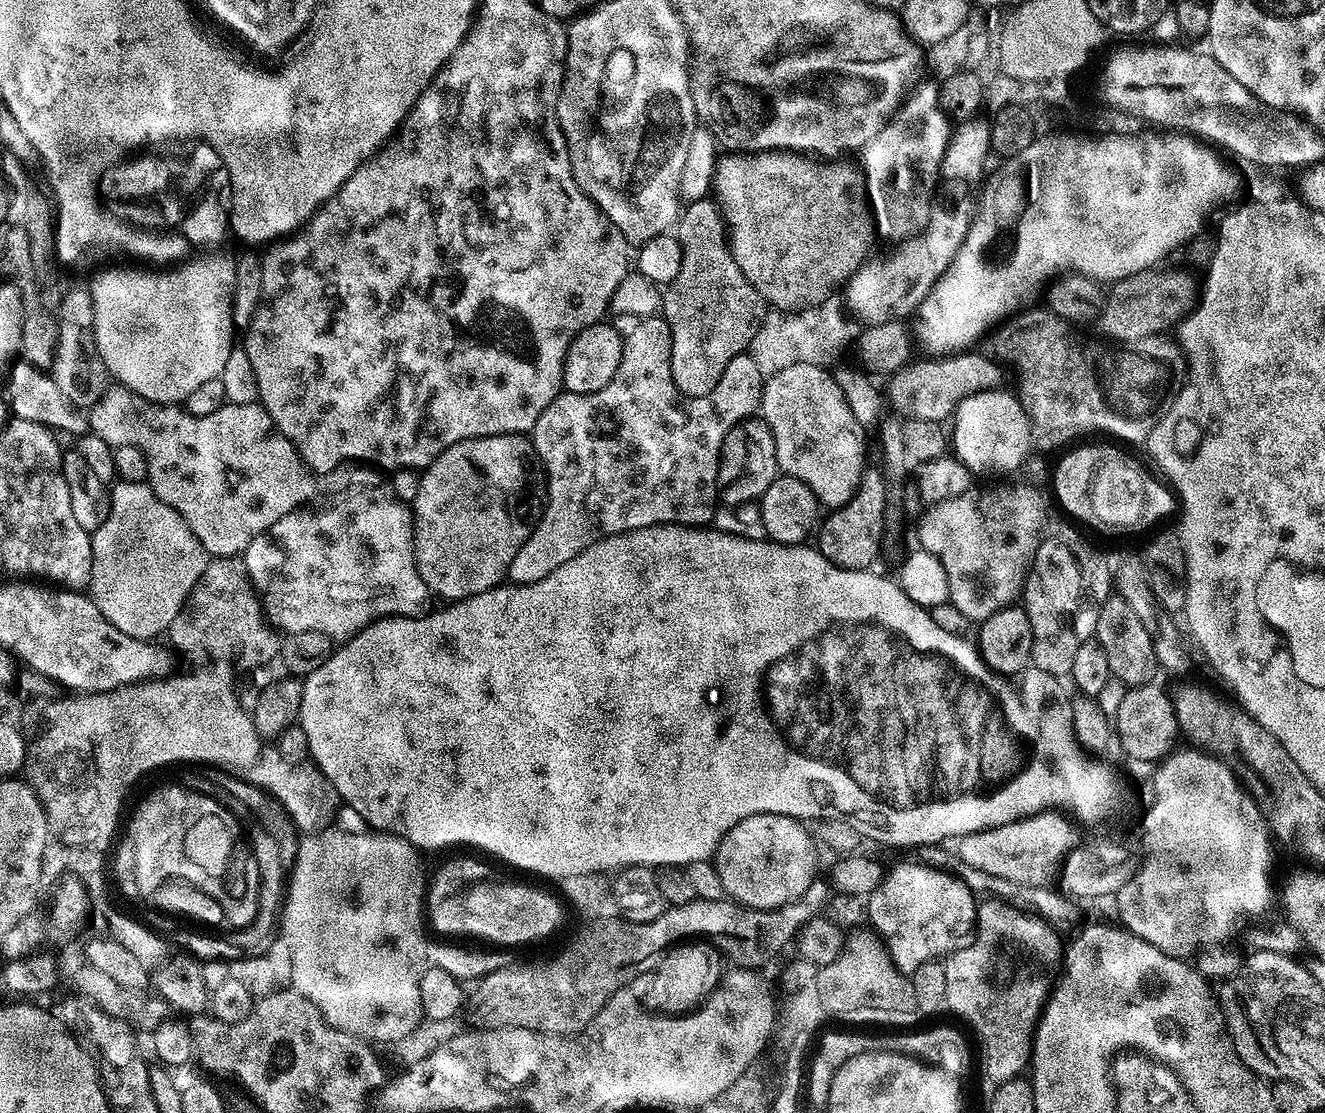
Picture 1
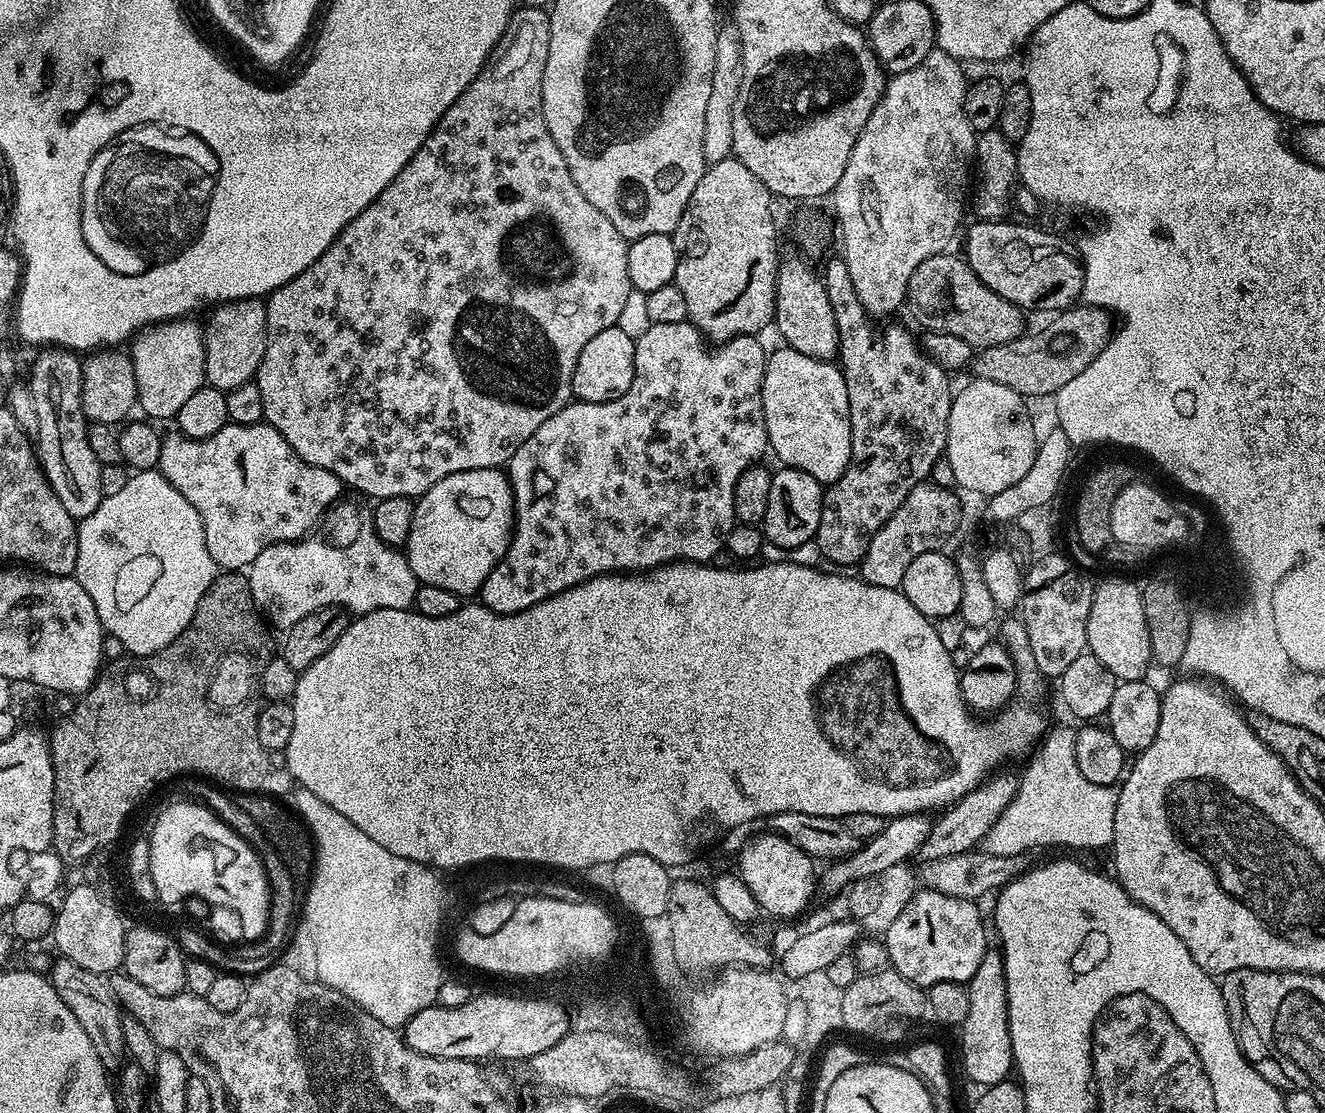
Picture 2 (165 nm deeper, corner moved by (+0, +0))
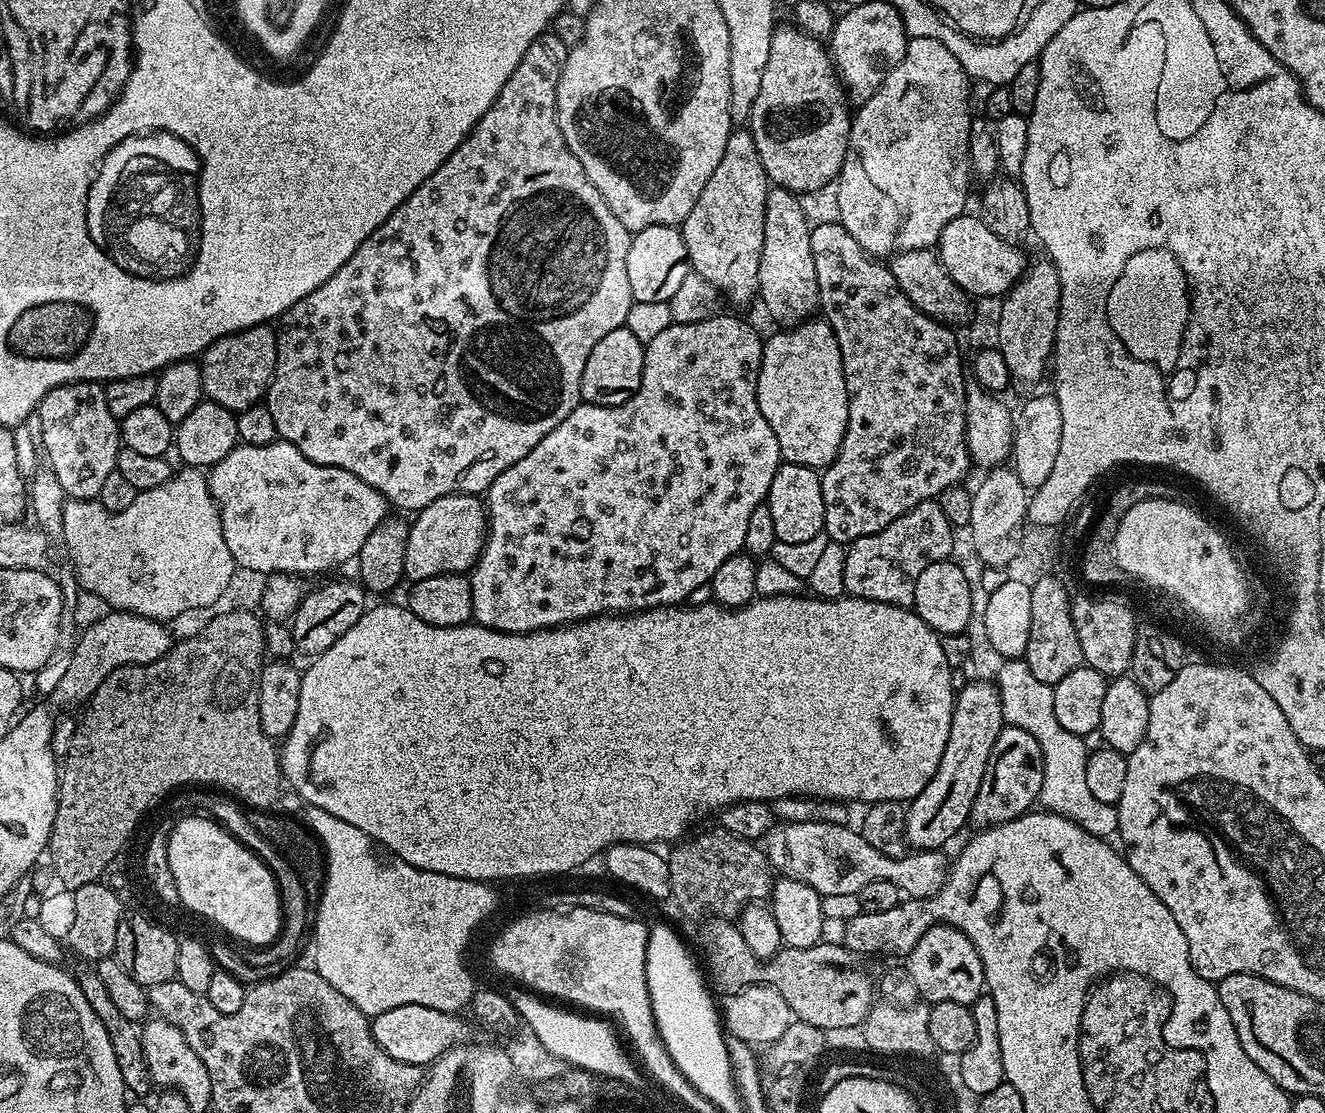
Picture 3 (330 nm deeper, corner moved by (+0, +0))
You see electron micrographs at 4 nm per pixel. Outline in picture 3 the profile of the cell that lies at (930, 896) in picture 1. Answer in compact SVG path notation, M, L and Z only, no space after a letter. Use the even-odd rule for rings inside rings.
M935 924L928 928L922 938L910 950L906 957L906 967L910 978L914 980L919 995L929 1005L938 1002L962 1002L971 1006L985 991L982 958L978 958L978 950L962 930L952 928L948 924Z

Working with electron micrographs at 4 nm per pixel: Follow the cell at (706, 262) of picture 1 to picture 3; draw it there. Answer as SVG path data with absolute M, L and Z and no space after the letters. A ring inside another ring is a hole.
M734 130L728 136L722 162L710 174L710 182L698 194L694 210L684 219L682 231L688 263L732 304L748 304L758 296L759 263L762 260L763 218L770 181L758 158L751 131Z

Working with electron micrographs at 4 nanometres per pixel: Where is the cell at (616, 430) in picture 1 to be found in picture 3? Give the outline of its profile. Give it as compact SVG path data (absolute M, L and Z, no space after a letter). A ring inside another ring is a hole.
M717 314L710 317L709 320L694 322L693 324L677 324L674 322L666 330L662 330L662 334L658 334L658 338L654 338L650 343L644 345L642 382L629 400L622 402L622 406L614 406L613 408L594 406L593 404L583 402L577 404L569 416L562 418L562 422L558 422L558 426L554 426L554 430L550 430L550 434L546 434L546 438L542 438L542 442L538 442L538 446L534 446L534 450L530 450L530 454L526 454L526 458L514 462L514 466L502 470L502 474L498 474L498 478L494 478L494 482L489 486L486 493L488 531L484 537L484 549L480 551L480 557L476 559L476 565L470 570L472 582L472 620L475 623L487 628L493 628L499 632L537 632L543 628L558 628L561 624L574 624L578 620L589 620L592 616L603 616L612 613L631 614L642 612L645 608L680 606L687 601L684 599L691 592L698 591L703 584L704 587L711 585L714 578L714 570L718 570L718 566L722 566L722 562L726 562L726 558L737 555L743 549L744 539L746 538L746 526L750 523L750 514L754 514L754 510L759 504L767 501L770 482L774 482L774 474L780 469L782 457L780 455L780 447L778 446L778 438L774 438L774 430L770 430L770 422L766 422L766 418L762 418L762 410L758 410L756 383L758 382L760 363L764 353L764 340L746 321L739 320L736 316L724 315Z

